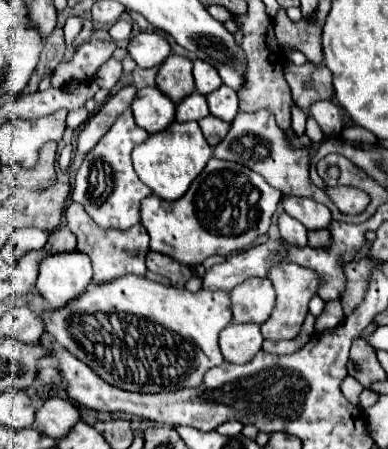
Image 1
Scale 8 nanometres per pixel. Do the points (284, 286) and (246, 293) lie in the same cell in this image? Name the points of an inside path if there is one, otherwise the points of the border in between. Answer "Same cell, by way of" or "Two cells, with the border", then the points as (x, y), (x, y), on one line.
Two cells, with the border (260, 325), (263, 325), (271, 317), (273, 308), (276, 304), (275, 289), (273, 288), (271, 281), (266, 277)

